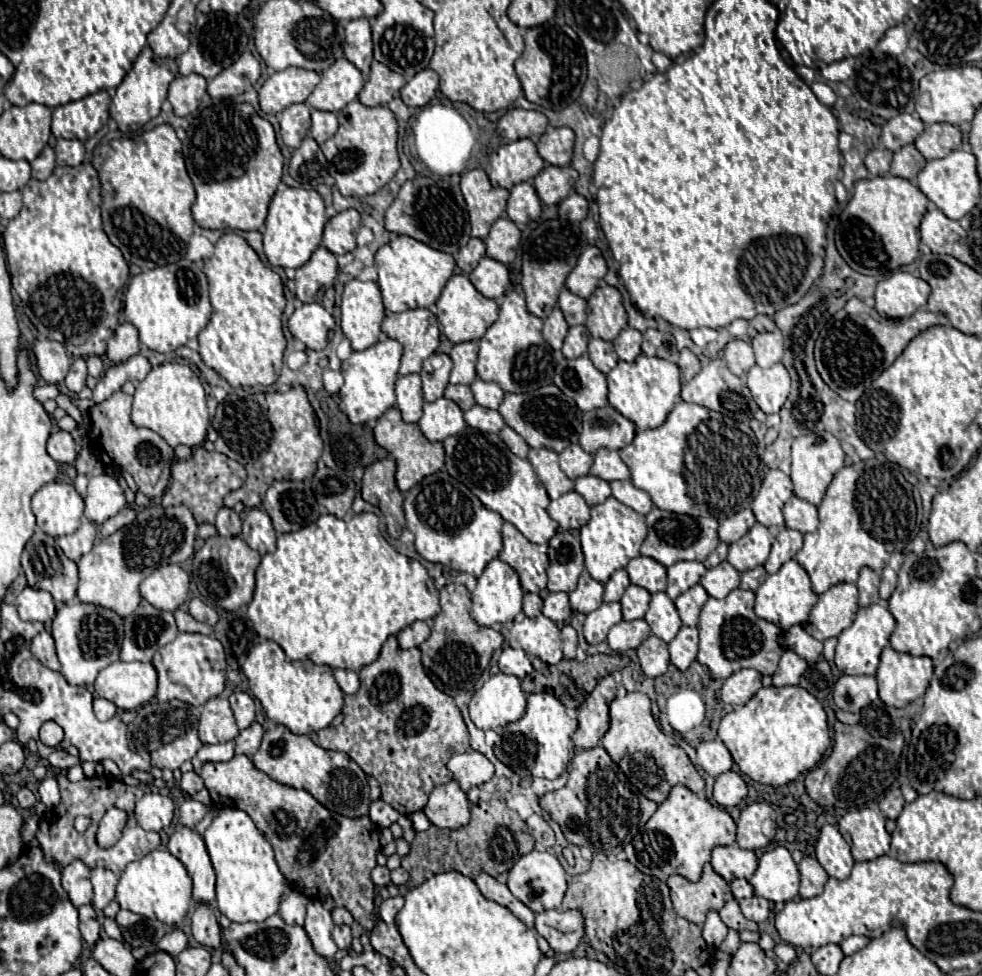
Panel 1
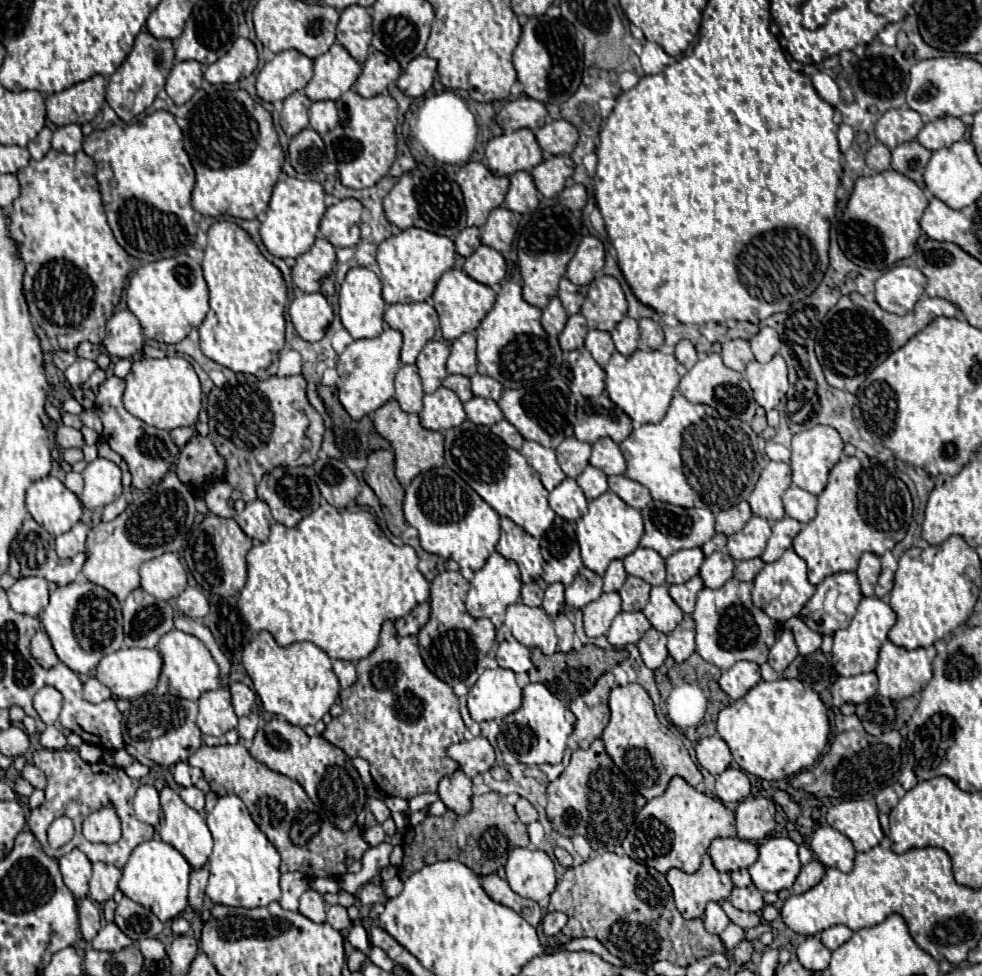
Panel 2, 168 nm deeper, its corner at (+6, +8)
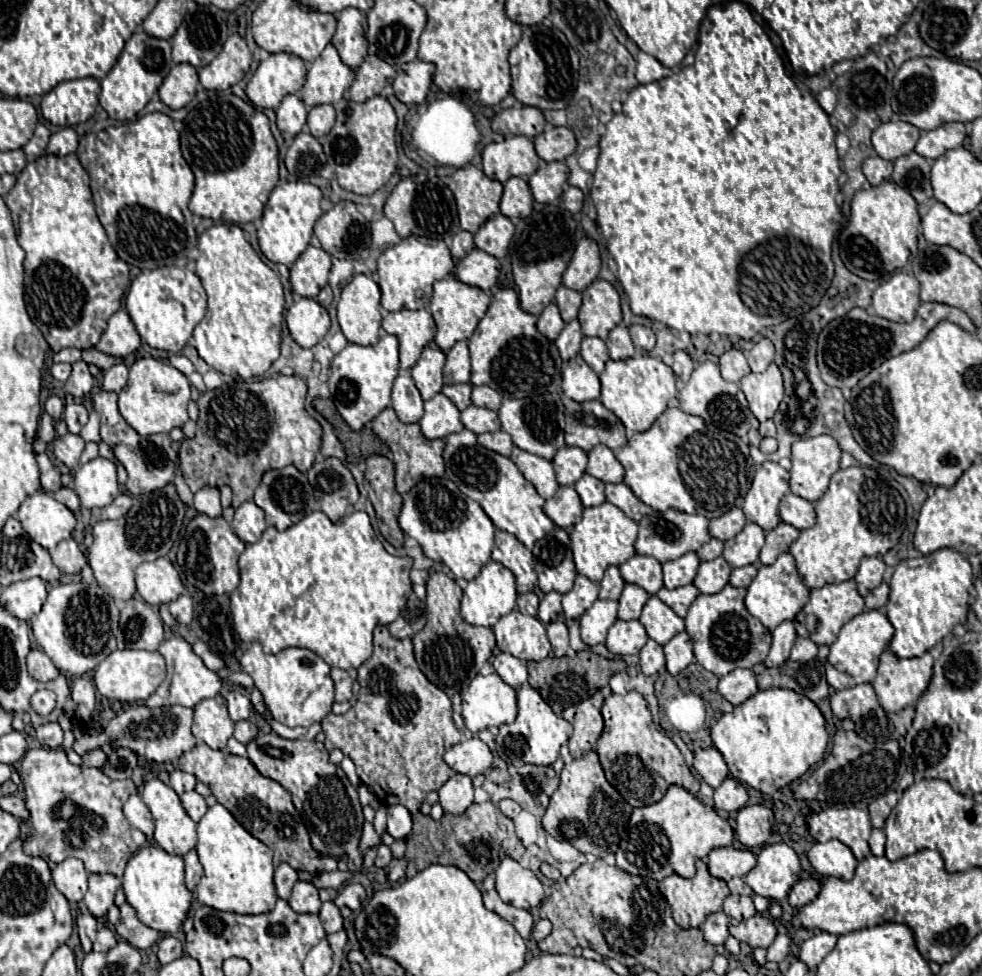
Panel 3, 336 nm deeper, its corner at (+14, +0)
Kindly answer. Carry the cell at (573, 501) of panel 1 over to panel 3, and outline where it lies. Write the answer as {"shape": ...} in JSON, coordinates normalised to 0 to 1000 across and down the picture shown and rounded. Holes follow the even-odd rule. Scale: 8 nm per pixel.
{"shape":[[[569,499],[569,503],[555,513],[553,524],[561,530],[571,542],[586,538],[594,528],[594,515],[584,499]]]}

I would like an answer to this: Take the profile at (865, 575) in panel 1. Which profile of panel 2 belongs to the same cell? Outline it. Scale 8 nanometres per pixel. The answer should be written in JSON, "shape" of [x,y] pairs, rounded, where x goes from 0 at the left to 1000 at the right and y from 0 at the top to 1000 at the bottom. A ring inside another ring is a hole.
{"shape":[[[879,567],[875,573],[875,581],[873,581],[873,593],[877,599],[877,608],[881,612],[889,610],[889,601],[893,597],[893,591],[897,587],[897,575],[893,569],[889,567]]]}

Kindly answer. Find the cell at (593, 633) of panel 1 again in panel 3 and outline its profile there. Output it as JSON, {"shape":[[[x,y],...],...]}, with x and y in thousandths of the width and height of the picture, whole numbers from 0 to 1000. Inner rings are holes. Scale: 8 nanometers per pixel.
{"shape":[[[608,614],[592,632],[592,655],[604,663],[614,659],[620,642],[628,636],[628,616]]]}

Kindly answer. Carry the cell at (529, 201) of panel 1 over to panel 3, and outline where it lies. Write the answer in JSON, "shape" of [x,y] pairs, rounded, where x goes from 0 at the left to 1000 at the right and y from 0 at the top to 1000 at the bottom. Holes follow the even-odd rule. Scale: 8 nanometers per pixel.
{"shape":[[[520,181],[512,190],[510,218],[516,222],[539,222],[543,216],[543,200],[533,181]]]}

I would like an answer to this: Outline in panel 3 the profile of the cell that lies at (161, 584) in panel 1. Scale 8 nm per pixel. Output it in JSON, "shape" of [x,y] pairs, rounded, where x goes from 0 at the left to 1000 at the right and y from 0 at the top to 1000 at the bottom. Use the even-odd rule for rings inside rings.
{"shape":[[[170,571],[144,577],[140,581],[137,595],[140,595],[140,608],[152,620],[158,620],[158,622],[164,618],[174,618],[188,606],[180,583]]]}

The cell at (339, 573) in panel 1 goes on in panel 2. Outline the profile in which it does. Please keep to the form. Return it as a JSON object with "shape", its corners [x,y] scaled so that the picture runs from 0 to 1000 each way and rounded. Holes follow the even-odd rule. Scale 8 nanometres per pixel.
{"shape":[[[329,513],[329,517],[319,524],[317,528],[313,528],[302,540],[290,540],[286,536],[280,536],[276,538],[276,548],[270,556],[264,556],[260,558],[254,567],[252,567],[252,597],[249,601],[245,603],[245,610],[243,610],[243,624],[249,632],[249,636],[254,638],[254,644],[258,649],[264,649],[264,647],[274,647],[280,657],[286,661],[286,663],[294,663],[302,657],[317,657],[321,659],[325,665],[329,665],[337,675],[349,675],[349,677],[366,677],[370,673],[374,673],[382,663],[384,663],[384,657],[386,657],[386,647],[388,647],[388,640],[390,636],[394,634],[406,634],[406,632],[412,632],[416,630],[416,626],[421,622],[425,622],[427,618],[433,618],[437,614],[437,597],[435,593],[427,587],[425,583],[425,567],[421,560],[416,558],[400,558],[392,546],[386,542],[386,538],[382,536],[382,530],[376,526],[376,524],[355,524],[355,522],[341,522],[337,519],[335,515]]]}

